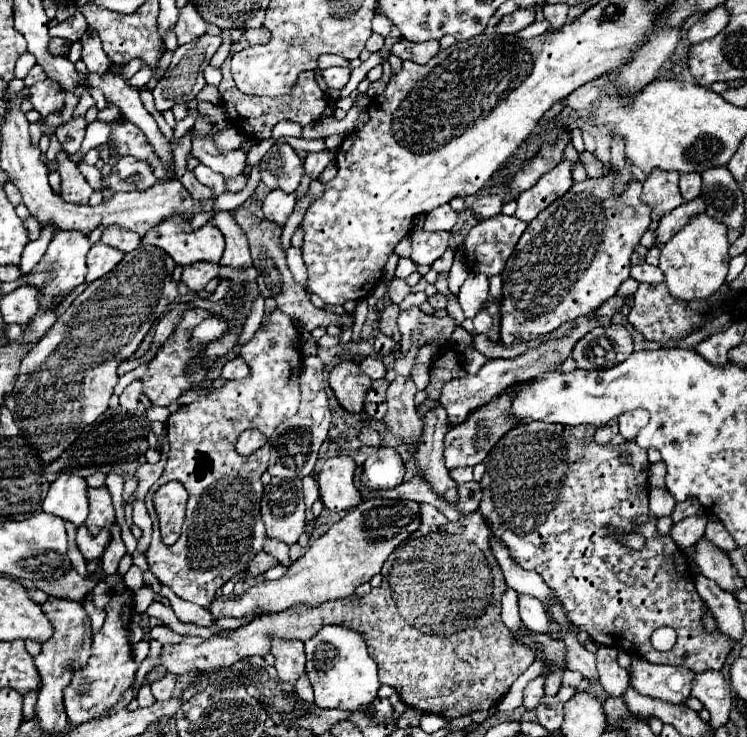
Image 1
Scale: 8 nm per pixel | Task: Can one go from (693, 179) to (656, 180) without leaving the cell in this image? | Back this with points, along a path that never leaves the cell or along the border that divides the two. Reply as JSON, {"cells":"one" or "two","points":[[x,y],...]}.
{"cells":"two","points":[[682,174],[680,176],[679,189],[681,190],[681,195],[683,196],[684,202]]}

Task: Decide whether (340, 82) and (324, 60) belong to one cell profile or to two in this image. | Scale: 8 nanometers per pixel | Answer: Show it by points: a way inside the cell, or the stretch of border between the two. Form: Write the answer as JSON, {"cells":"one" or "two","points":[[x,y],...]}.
{"cells":"two","points":[[319,71],[334,66],[346,67],[348,70],[350,70]]}

